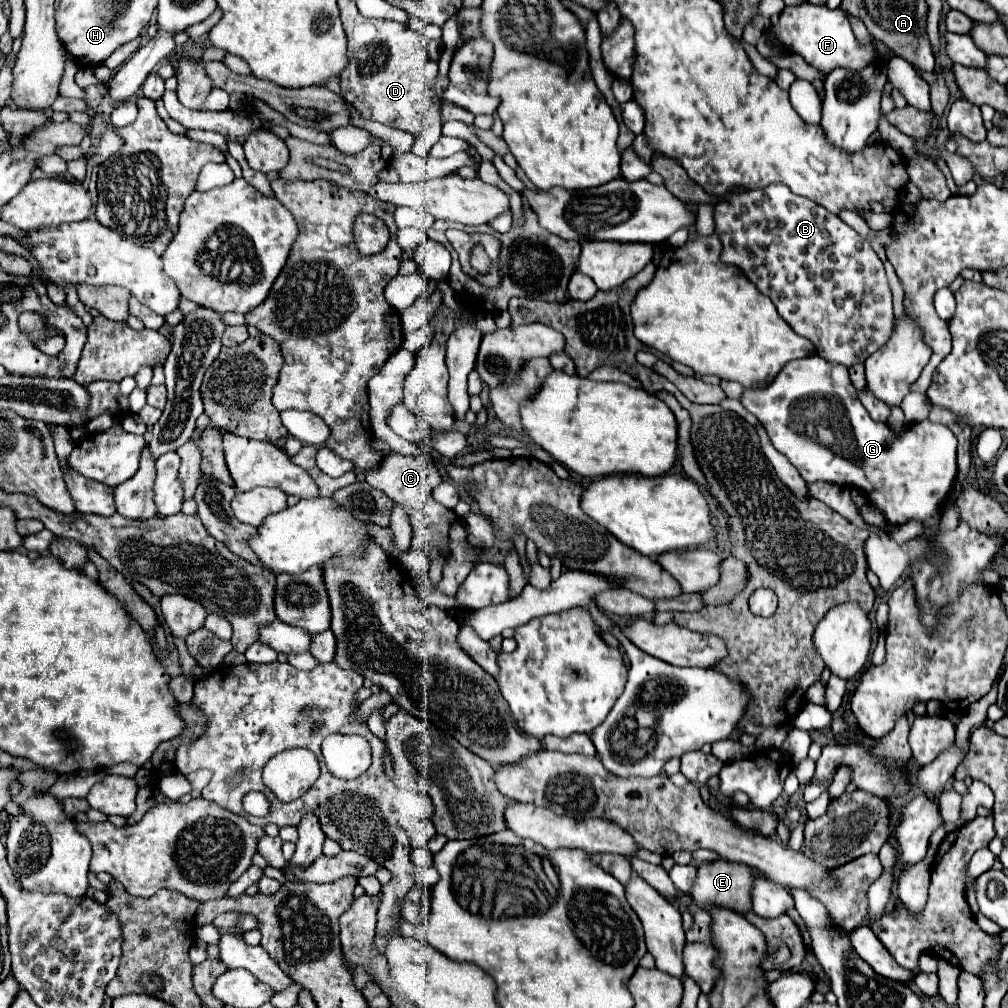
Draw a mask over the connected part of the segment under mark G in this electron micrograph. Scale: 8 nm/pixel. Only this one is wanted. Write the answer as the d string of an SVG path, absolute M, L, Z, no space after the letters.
M821 356L789 362L767 388L745 390L741 404L765 426L773 446L789 458L805 482L823 480L841 486L857 486L867 494L871 504L885 514L889 524L901 526L909 520L921 520L925 522L925 536L937 532L939 506L947 500L957 476L957 438L947 426L923 420L901 434L893 434L887 424L871 420L857 398L847 368Z

